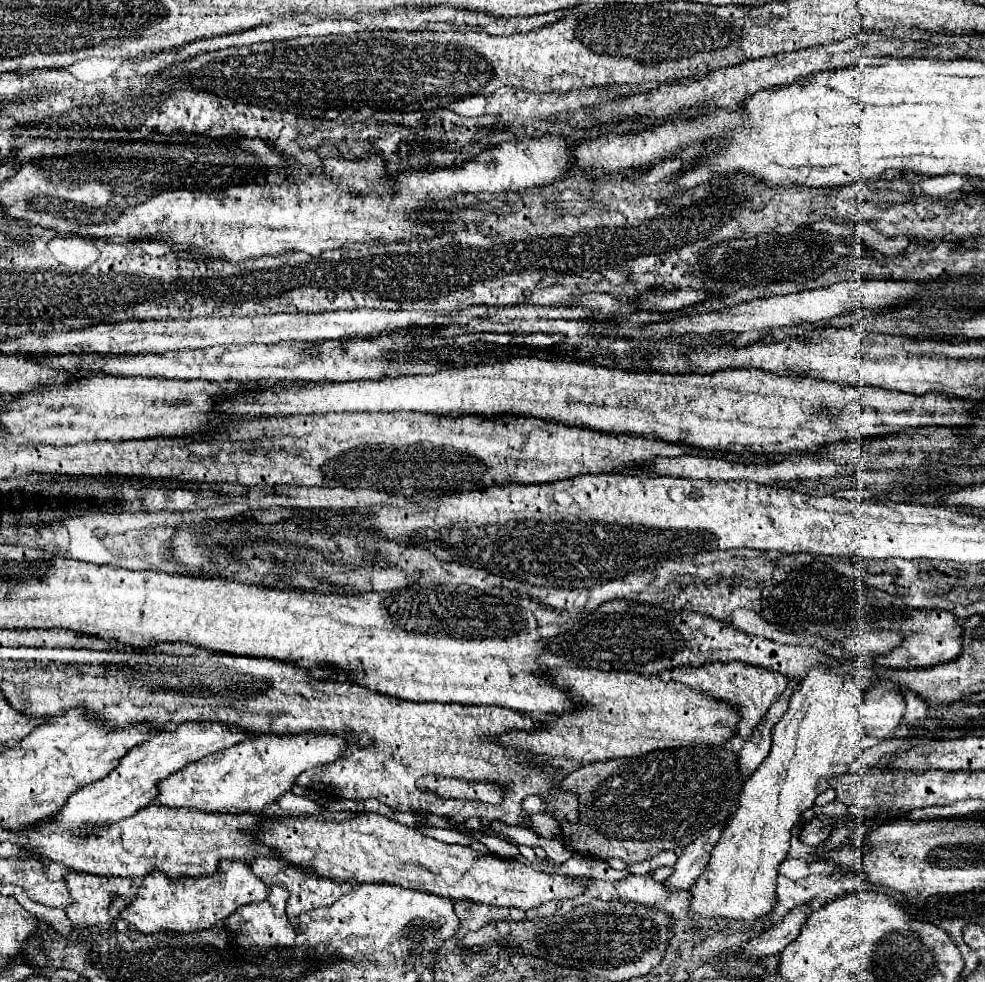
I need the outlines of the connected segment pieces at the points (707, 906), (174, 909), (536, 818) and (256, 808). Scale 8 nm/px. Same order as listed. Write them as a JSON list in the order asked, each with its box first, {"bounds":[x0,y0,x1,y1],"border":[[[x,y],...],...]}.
[{"bounds":[691,670,871,920],"border":[[[809,670],[807,672],[807,678],[801,680],[799,688],[791,694],[791,700],[789,700],[789,710],[779,718],[779,722],[775,724],[773,728],[773,746],[771,746],[771,752],[769,756],[763,760],[763,764],[751,774],[751,778],[745,782],[743,786],[743,792],[739,796],[739,802],[737,802],[737,810],[735,814],[731,814],[729,822],[723,826],[723,834],[719,838],[719,842],[713,846],[711,850],[711,858],[703,870],[703,874],[695,880],[695,884],[691,886],[691,912],[703,916],[703,918],[729,918],[729,920],[755,920],[755,918],[763,918],[767,914],[773,912],[775,904],[777,904],[777,868],[779,864],[787,858],[787,850],[789,850],[789,838],[791,838],[791,828],[797,824],[797,820],[801,818],[801,814],[813,806],[815,798],[825,792],[829,788],[829,782],[841,774],[847,772],[849,764],[853,762],[853,758],[857,758],[863,748],[861,748],[861,724],[859,724],[859,694],[865,692],[867,688],[871,686],[871,678],[867,678],[867,674],[859,674],[859,670],[855,670],[855,674],[851,674],[851,678],[839,674],[839,670]]]},{"bounds":[121,860,269,934],"border":[[[223,860],[219,872],[203,878],[169,880],[163,874],[149,874],[143,880],[143,888],[135,894],[133,902],[121,910],[121,918],[143,934],[161,930],[175,930],[181,934],[199,932],[229,918],[239,906],[251,902],[263,902],[269,888],[251,872],[251,868],[239,860]]]},{"bounds":[529,814,559,838],"border":[[[531,814],[529,816],[531,820],[531,826],[533,830],[539,834],[539,836],[545,836],[545,838],[557,838],[559,836],[559,826],[557,822],[549,816],[549,814]]]},{"bounds":[157,732,349,812],"border":[[[325,732],[249,738],[191,762],[177,774],[161,780],[157,784],[157,802],[169,808],[185,806],[203,812],[261,812],[265,804],[275,802],[283,792],[291,790],[297,774],[311,766],[333,762],[339,750],[347,748],[347,740],[349,734],[335,736]]]}]

